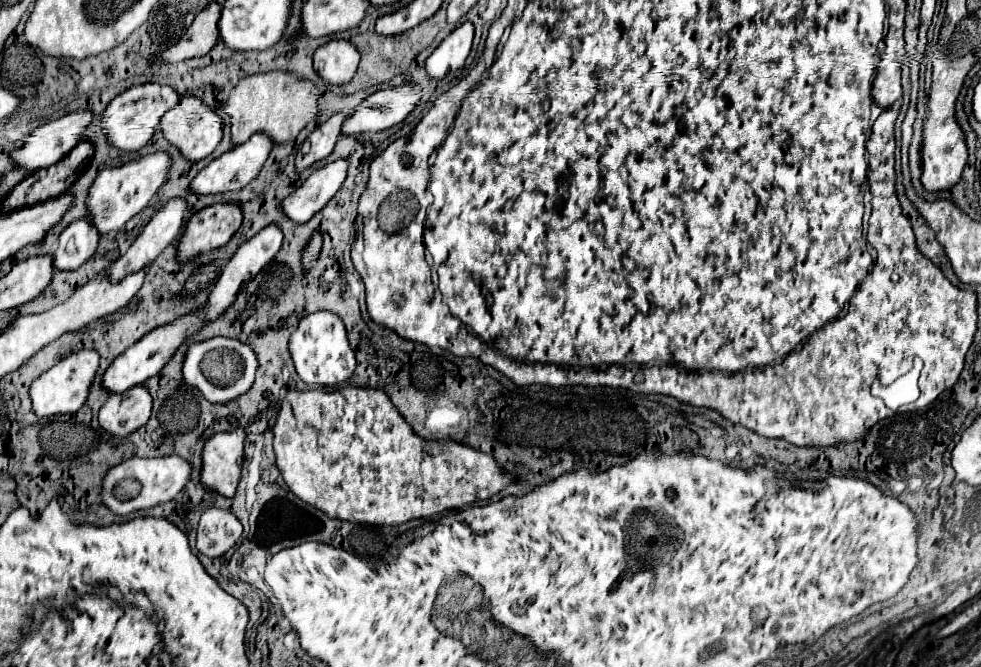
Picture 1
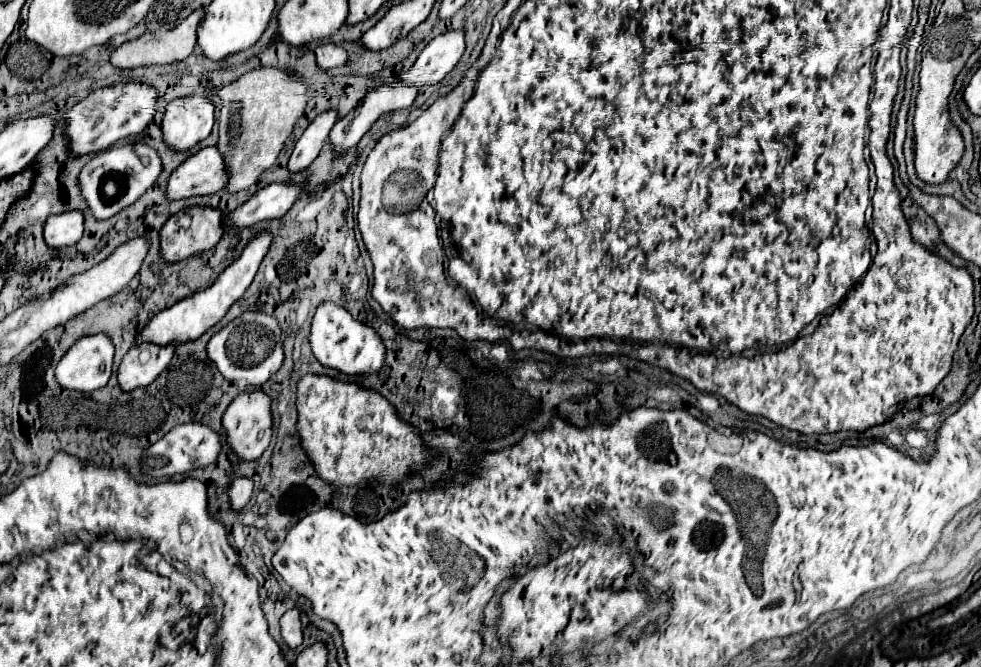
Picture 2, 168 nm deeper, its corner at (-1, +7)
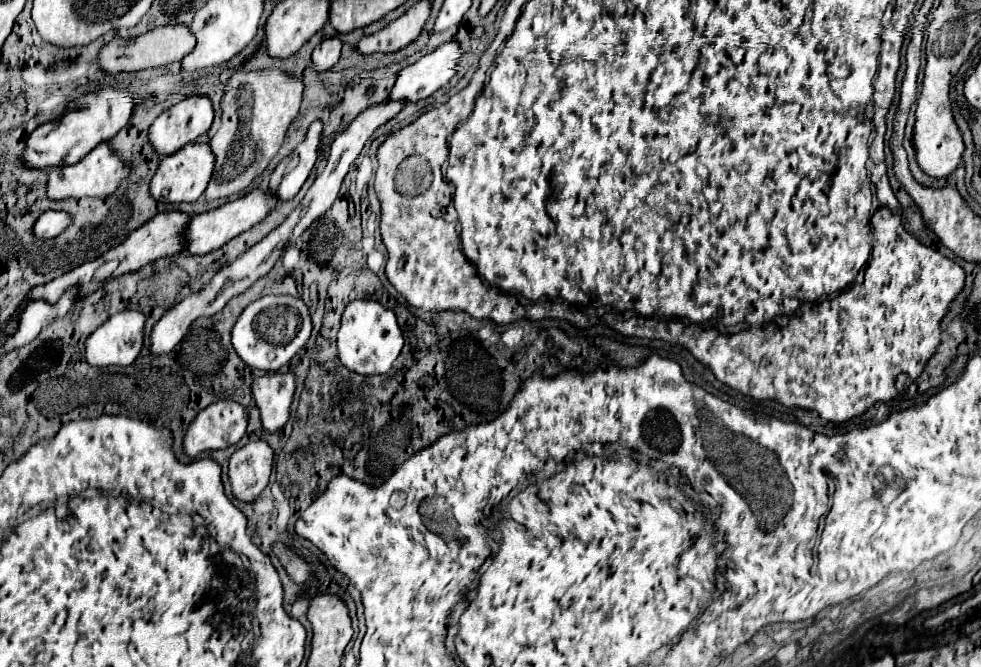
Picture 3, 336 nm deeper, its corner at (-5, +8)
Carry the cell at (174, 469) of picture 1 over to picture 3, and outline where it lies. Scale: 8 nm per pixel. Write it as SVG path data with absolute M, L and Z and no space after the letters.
M218 400L204 408L190 424L184 436L188 456L198 456L204 450L218 450L236 444L248 426L248 410L232 400Z

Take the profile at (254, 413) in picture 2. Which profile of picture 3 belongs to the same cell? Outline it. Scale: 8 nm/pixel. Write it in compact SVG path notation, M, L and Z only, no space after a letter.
M270 372L254 380L252 394L268 432L282 428L290 418L290 406L296 392L294 372Z

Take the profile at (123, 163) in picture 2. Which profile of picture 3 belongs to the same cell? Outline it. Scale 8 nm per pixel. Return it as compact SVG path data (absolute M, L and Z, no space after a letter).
M100 142L94 146L78 164L72 166L54 166L48 170L48 182L46 182L46 196L50 200L64 200L64 198L84 198L84 196L98 196L108 198L116 186L130 176L128 166L120 160L120 156L106 144Z

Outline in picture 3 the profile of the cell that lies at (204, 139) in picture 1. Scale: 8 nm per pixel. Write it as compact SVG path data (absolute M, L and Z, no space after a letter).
M190 96L164 110L148 130L150 146L156 154L174 154L182 146L196 142L212 126L214 110L206 96Z

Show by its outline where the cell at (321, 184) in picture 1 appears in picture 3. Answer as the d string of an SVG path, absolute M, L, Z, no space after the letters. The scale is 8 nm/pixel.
M262 188L252 190L250 194L236 198L216 210L208 210L202 214L194 214L188 222L188 230L186 230L186 252L188 254L208 254L216 248L220 248L222 244L226 244L228 240L232 240L236 234L242 234L244 230L252 228L254 224L258 224L260 220L264 220L264 216L276 208L276 198L268 192L264 192Z

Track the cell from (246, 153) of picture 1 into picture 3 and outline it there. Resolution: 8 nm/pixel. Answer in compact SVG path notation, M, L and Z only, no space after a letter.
M194 142L190 146L180 148L180 152L168 154L160 160L156 174L150 180L150 194L156 200L166 200L172 204L196 202L204 194L208 186L208 178L212 178L212 170L214 170L214 154L210 146Z

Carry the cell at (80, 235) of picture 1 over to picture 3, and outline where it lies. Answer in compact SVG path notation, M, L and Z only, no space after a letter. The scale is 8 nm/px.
M48 210L42 212L40 218L36 220L32 234L40 240L48 240L48 238L56 238L66 226L70 224L70 216L62 210Z

